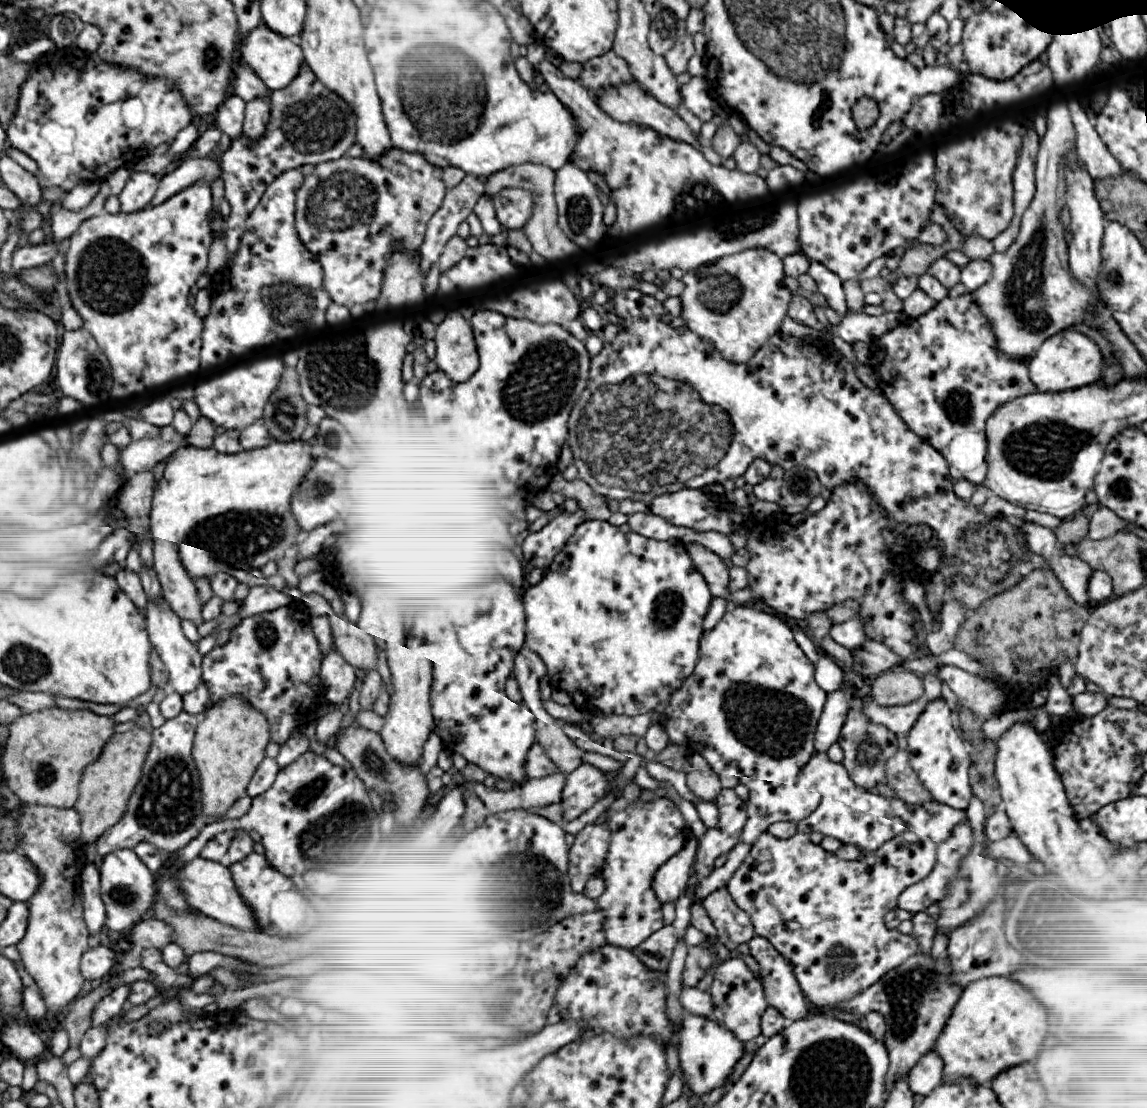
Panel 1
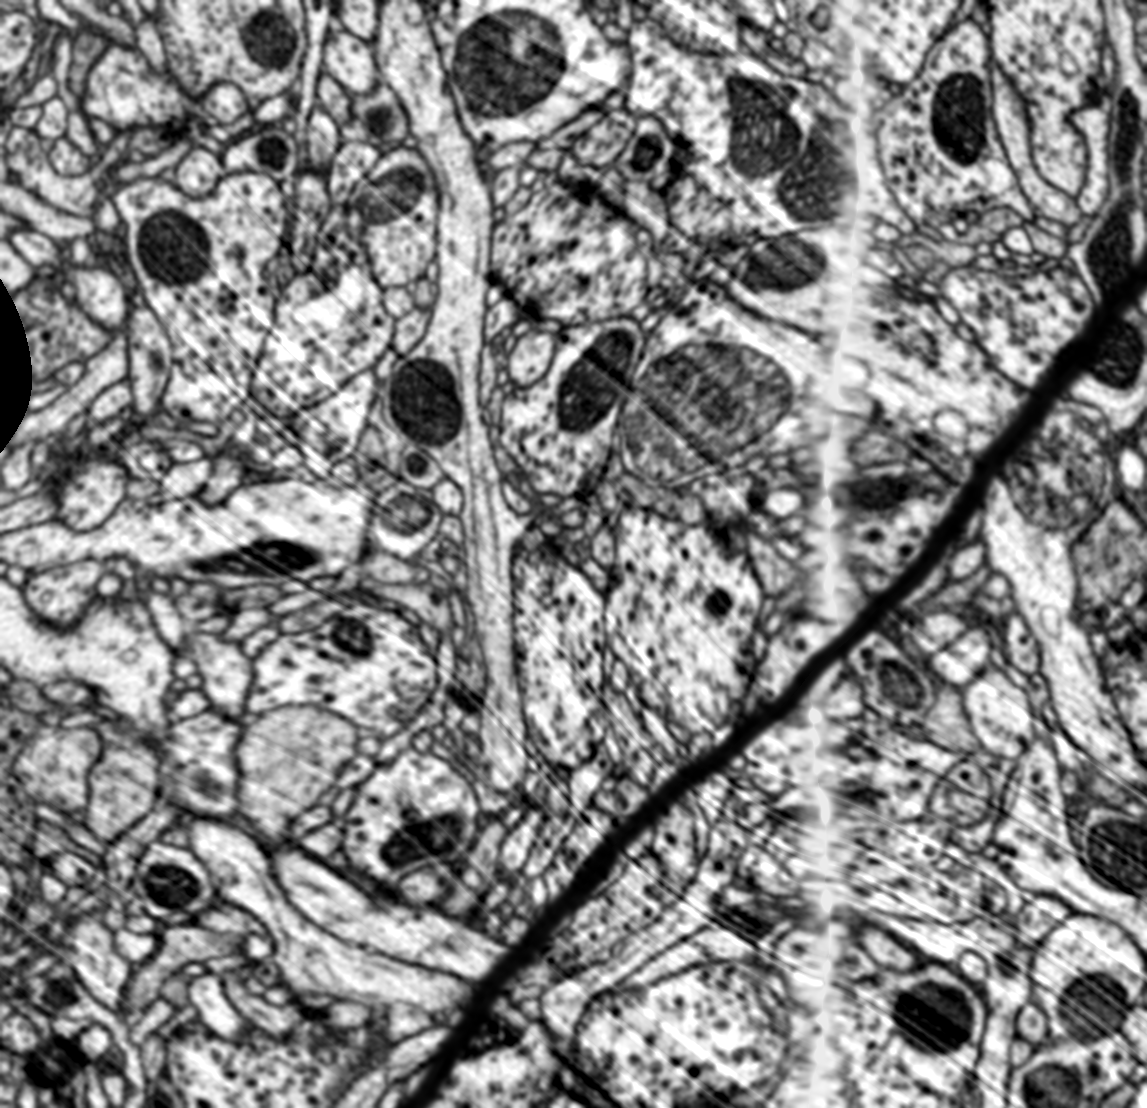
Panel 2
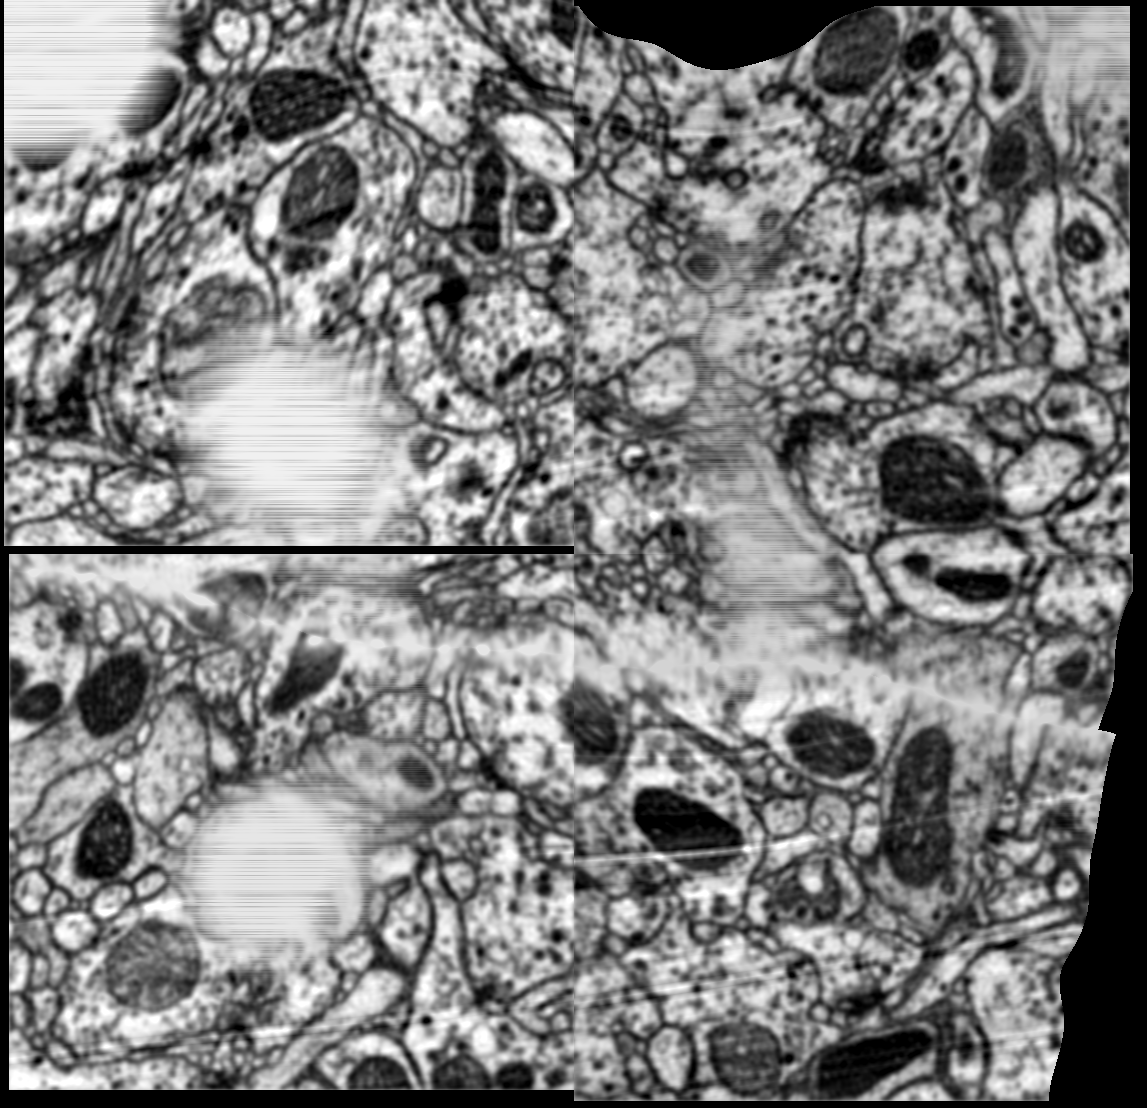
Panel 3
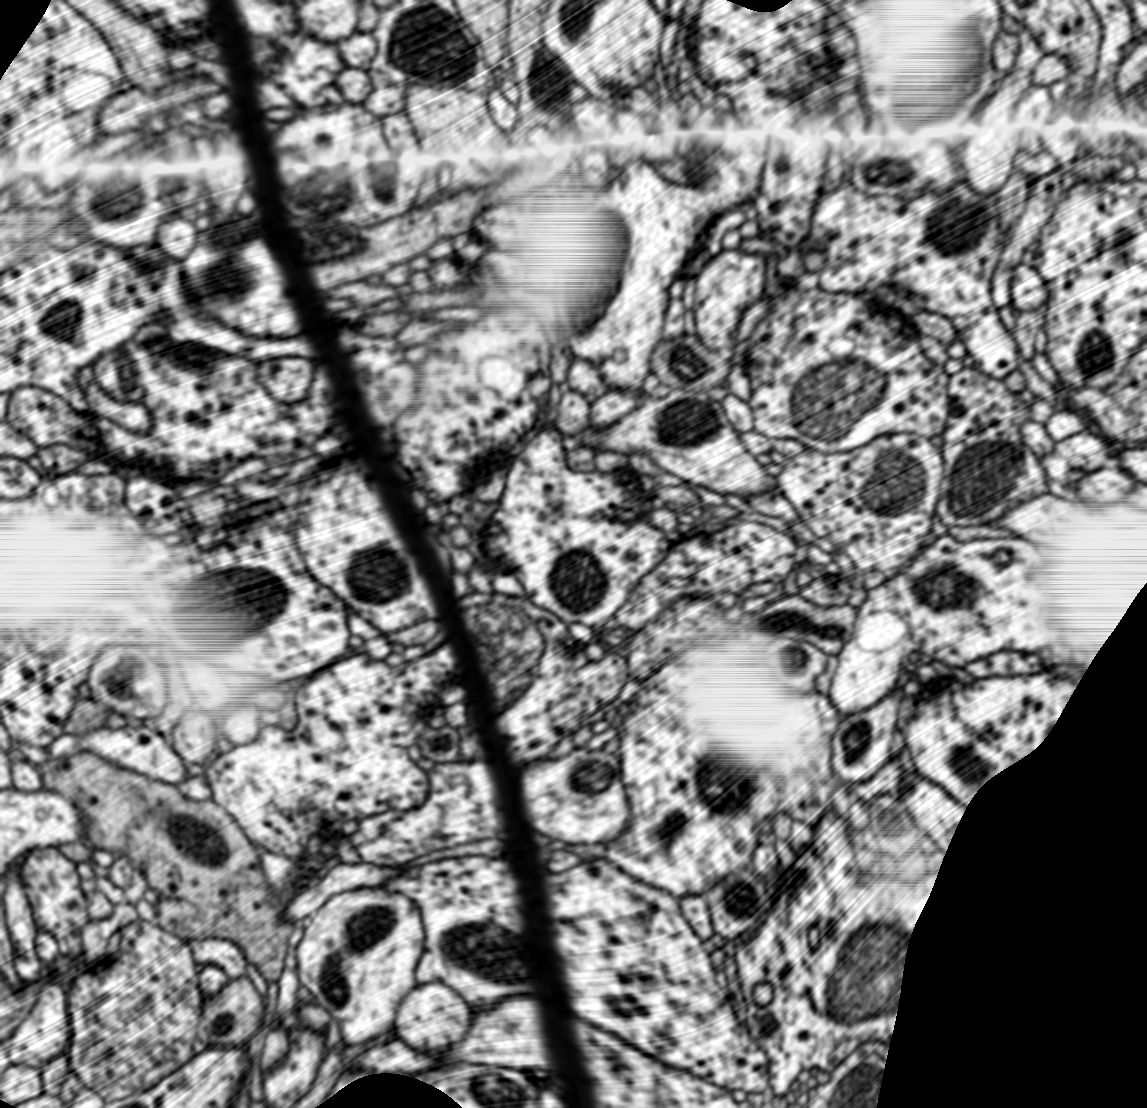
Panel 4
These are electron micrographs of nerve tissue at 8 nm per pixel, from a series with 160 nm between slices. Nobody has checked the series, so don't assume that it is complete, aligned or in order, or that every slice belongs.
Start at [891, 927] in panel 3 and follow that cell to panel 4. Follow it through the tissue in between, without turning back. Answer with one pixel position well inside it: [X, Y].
[86, 712]

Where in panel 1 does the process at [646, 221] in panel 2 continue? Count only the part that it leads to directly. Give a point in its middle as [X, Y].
[544, 235]

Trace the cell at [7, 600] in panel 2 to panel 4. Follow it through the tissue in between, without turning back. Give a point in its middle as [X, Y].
[597, 19]

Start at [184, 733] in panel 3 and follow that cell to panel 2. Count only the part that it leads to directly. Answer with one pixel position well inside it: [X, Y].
[300, 742]

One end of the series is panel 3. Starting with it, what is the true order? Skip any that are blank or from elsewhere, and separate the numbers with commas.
3, 4, 1, 2

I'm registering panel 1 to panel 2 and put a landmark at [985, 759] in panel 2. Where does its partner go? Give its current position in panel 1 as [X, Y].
[916, 807]

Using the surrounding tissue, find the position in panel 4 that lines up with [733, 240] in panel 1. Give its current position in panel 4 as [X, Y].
[628, 802]

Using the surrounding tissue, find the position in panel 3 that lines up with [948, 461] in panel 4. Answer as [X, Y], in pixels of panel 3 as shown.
[281, 160]

